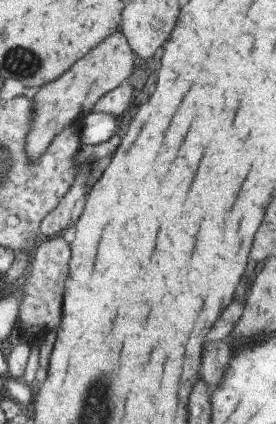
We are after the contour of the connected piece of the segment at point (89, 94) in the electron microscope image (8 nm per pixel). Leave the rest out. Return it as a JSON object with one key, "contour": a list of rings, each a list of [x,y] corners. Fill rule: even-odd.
{"contour":[[[117,30],[75,61],[57,79],[38,88],[32,97],[34,108],[30,117],[30,128],[24,139],[24,154],[28,161],[35,162],[40,158],[58,133],[61,133],[73,121],[79,121],[81,117],[91,112],[91,107],[103,95],[126,80],[131,75],[132,69],[133,53],[124,35]]]}

